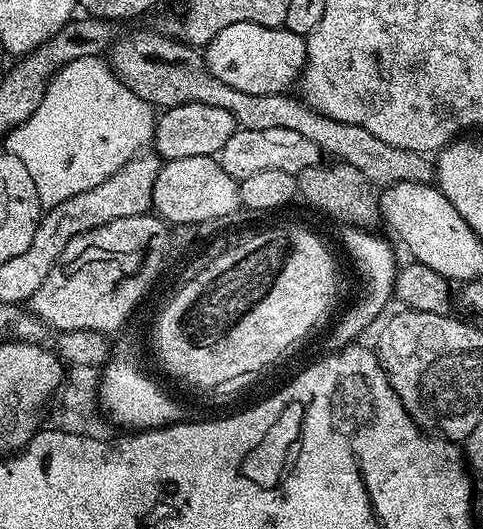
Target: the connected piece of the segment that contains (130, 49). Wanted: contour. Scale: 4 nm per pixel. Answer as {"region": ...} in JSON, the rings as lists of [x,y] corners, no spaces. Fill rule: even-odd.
{"region":[[[132,33],[129,37],[121,36],[113,44],[110,50],[110,64],[116,78],[134,95],[138,95],[142,100],[147,101],[153,107],[161,110],[173,109],[186,103],[206,103],[210,107],[222,107],[222,111],[230,111],[230,115],[236,117],[236,124],[242,129],[253,129],[254,131],[266,131],[266,127],[286,127],[290,131],[298,131],[306,135],[312,143],[319,146],[321,152],[325,154],[333,153],[337,162],[358,167],[362,175],[371,181],[373,186],[387,187],[398,183],[428,183],[434,177],[434,165],[423,153],[415,153],[402,147],[394,147],[390,143],[382,143],[378,135],[370,135],[366,127],[354,127],[354,123],[338,123],[338,119],[330,119],[318,111],[314,111],[303,100],[292,95],[275,93],[274,95],[246,95],[246,91],[234,91],[230,83],[222,83],[208,69],[208,62],[205,61],[203,52],[199,48],[193,47],[175,36],[163,37],[160,33]]]}

